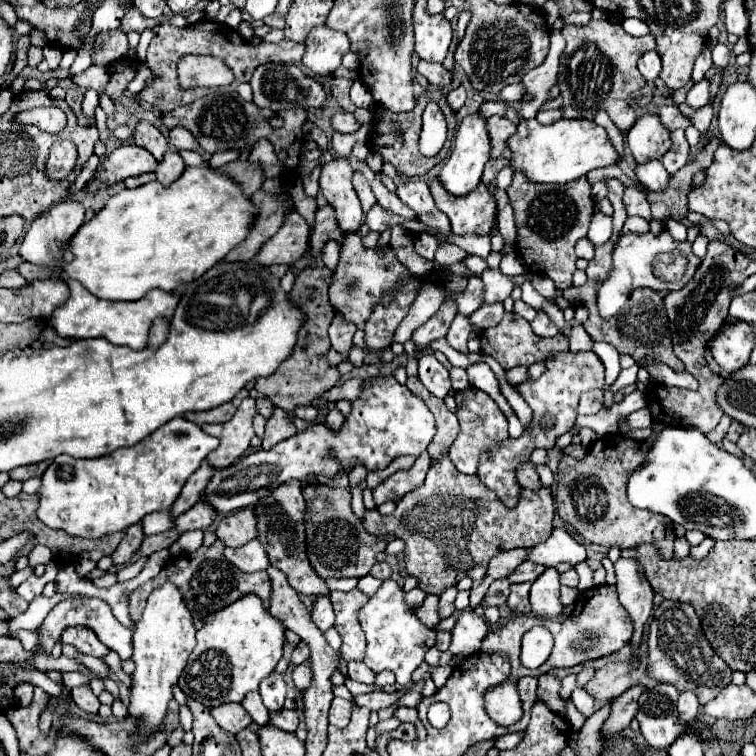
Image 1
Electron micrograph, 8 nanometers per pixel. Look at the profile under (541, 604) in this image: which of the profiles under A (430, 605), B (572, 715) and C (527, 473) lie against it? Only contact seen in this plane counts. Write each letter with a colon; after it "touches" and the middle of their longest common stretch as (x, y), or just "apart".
A: apart
B: apart
C: apart

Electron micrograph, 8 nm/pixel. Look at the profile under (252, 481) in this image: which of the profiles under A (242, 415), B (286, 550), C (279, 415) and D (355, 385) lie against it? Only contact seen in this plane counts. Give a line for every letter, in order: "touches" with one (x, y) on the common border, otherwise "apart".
A: touches (230, 464)
B: touches (276, 487)
C: touches (279, 441)
D: touches (360, 392)

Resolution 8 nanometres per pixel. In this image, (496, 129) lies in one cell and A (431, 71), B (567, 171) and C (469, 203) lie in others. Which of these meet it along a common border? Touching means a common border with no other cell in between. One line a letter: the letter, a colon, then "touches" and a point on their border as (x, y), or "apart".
A: apart
B: touches (508, 146)
C: apart

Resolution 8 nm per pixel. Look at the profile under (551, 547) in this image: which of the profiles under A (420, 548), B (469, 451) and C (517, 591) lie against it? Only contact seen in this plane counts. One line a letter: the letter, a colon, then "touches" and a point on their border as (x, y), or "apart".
A: touches (541, 542)
B: apart
C: apart

